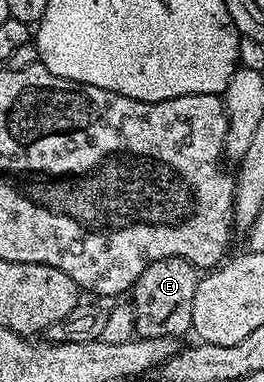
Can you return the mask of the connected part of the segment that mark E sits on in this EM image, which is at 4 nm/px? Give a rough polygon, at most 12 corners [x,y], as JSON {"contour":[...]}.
{"contour":[[148,266],[130,292],[141,339],[192,331],[196,266]]}

